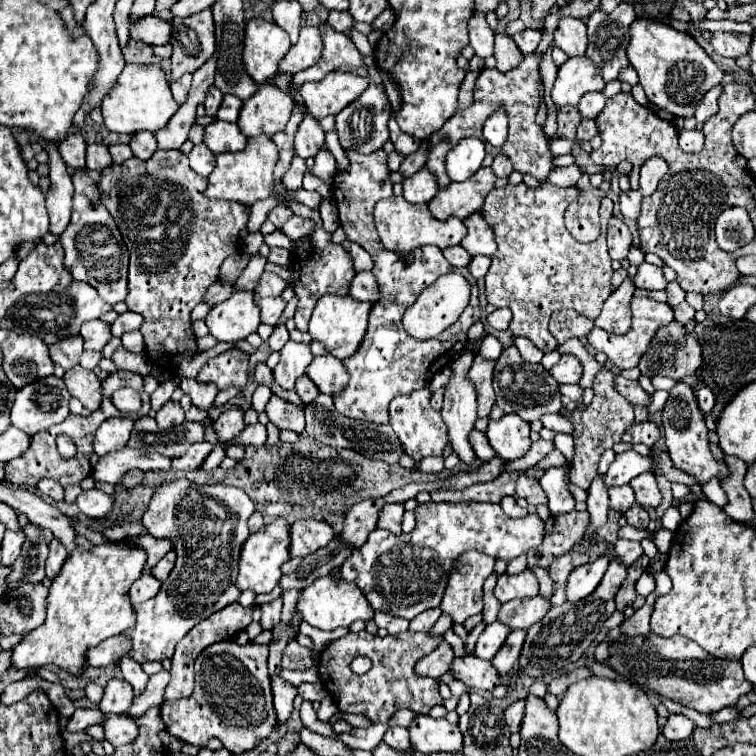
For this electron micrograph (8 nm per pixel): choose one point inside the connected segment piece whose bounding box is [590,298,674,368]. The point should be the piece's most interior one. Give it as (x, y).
(648, 316)

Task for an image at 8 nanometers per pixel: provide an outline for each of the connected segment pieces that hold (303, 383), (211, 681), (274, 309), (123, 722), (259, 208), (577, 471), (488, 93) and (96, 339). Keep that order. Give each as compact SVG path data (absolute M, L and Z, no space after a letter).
M302 376L302 378L298 378L298 382L296 382L296 394L300 396L300 400L304 402L304 404L310 404L316 396L318 396L318 390L314 388L314 384L312 384L312 380L308 380L308 376Z
M224 640L208 646L196 658L196 688L186 700L172 700L160 706L166 730L192 746L206 746L216 738L232 754L244 754L266 740L276 724L272 690L268 680L268 646L248 642L244 646Z
M256 298L256 304L260 308L262 324L270 324L270 326L276 326L282 310L286 308L286 302L282 298Z
M110 714L104 722L104 732L106 732L106 740L118 748L130 744L138 736L138 726L128 716Z
M266 198L266 200L260 200L260 202L252 204L250 216L248 216L248 224L246 224L248 232L258 232L260 226L262 226L262 222L266 220L268 212L270 212L274 206L276 206L276 200L272 200L272 198Z
M602 368L596 378L594 378L594 384L592 384L592 390L594 390L594 400L582 408L582 410L574 410L574 412L562 412L562 416L566 416L572 426L574 426L574 432L572 432L572 438L574 438L574 460L572 460L572 470L570 470L570 482L588 490L590 488L590 482L596 478L596 468L598 468L598 460L600 460L600 454L606 450L606 448L613 448L614 444L620 442L622 434L626 428L630 428L634 424L634 408L632 404L618 394L618 390L614 388L614 374L606 368Z
M532 54L532 56L524 56L524 60L520 62L518 68L514 68L512 72L498 72L484 68L474 84L474 102L470 108L456 112L436 134L428 136L428 158L426 158L426 168L436 176L438 188L446 188L450 184L450 178L446 174L446 154L450 152L450 148L454 148L458 144L458 140L468 138L468 136L476 136L480 140L484 140L482 136L482 124L486 122L488 116L492 116L496 110L500 110L500 106L506 110L508 114L508 138L502 144L502 148L494 148L492 144L486 142L486 152L492 156L504 154L510 158L512 166L516 172L520 174L530 174L536 180L544 180L548 176L548 172L552 170L552 154L548 150L550 138L544 134L542 126L536 124L536 112L540 106L540 92L538 92L538 84L540 84L540 72L538 72L538 64L540 64L540 56Z
M90 320L84 322L80 328L80 336L84 338L84 350L94 350L94 352L102 352L104 344L112 338L112 334L108 332L110 324L102 322L102 320Z

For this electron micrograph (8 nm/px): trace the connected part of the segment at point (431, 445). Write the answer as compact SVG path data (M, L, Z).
M416 390L412 394L406 396L398 396L392 402L392 410L390 410L390 426L394 428L402 450L414 460L414 466L418 466L418 462L426 456L442 456L448 440L446 440L446 424L440 416L438 410L434 410L430 406L430 390Z

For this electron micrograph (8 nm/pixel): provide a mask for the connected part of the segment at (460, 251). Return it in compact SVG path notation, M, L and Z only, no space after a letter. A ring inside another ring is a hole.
M458 244L458 246L448 246L448 248L444 250L444 258L446 258L452 266L456 266L456 268L468 266L470 260L472 260L472 256L470 256L468 252L464 252L464 248L462 248L460 244Z

